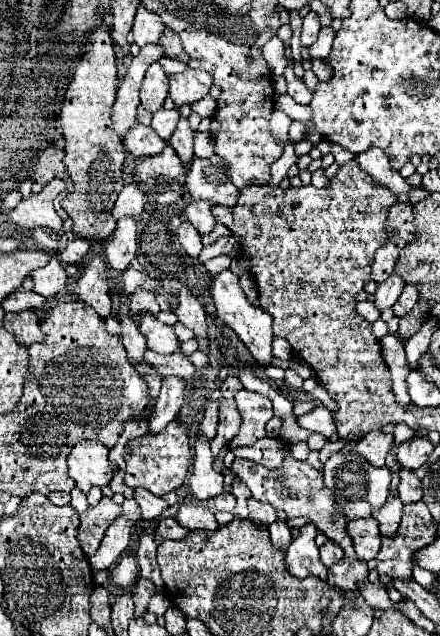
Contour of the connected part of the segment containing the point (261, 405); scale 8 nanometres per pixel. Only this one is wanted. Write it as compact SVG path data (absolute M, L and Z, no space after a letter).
M240 389L236 393L236 405L242 415L242 425L240 433L232 439L230 449L252 445L256 439L266 437L266 423L270 421L270 399L260 393Z

